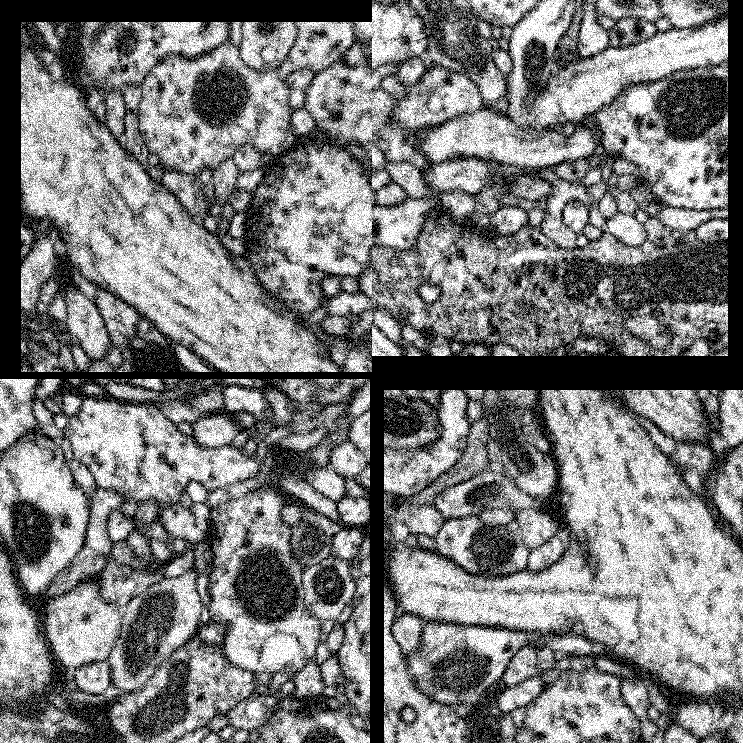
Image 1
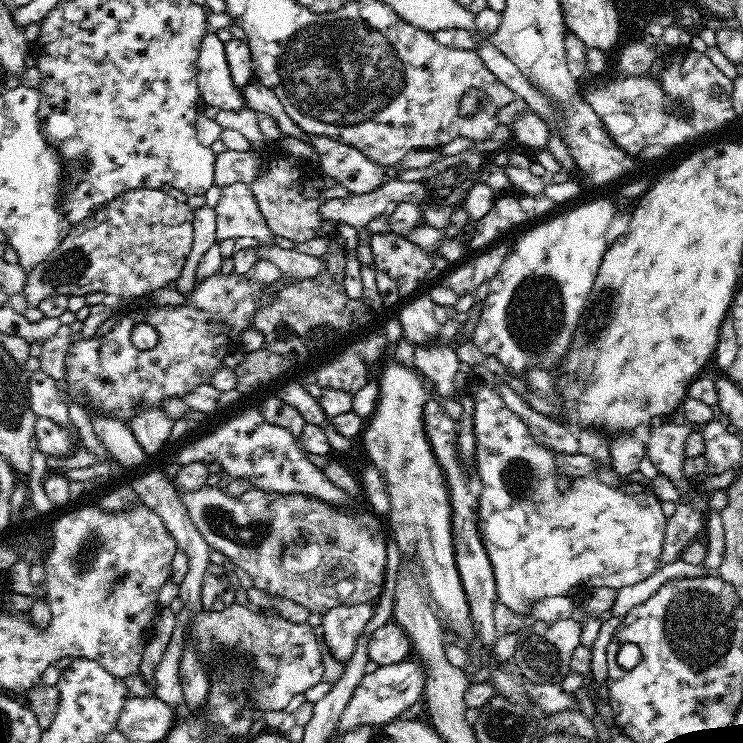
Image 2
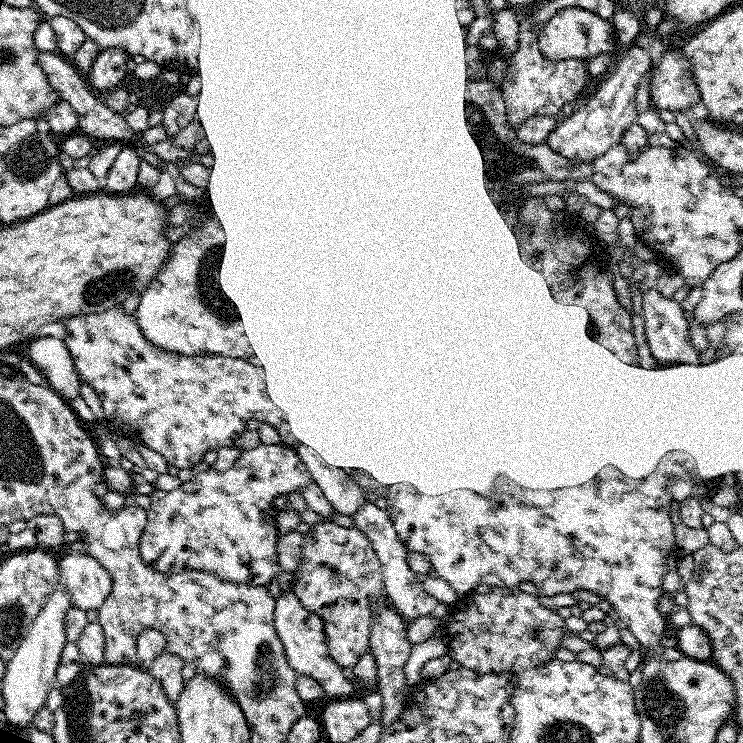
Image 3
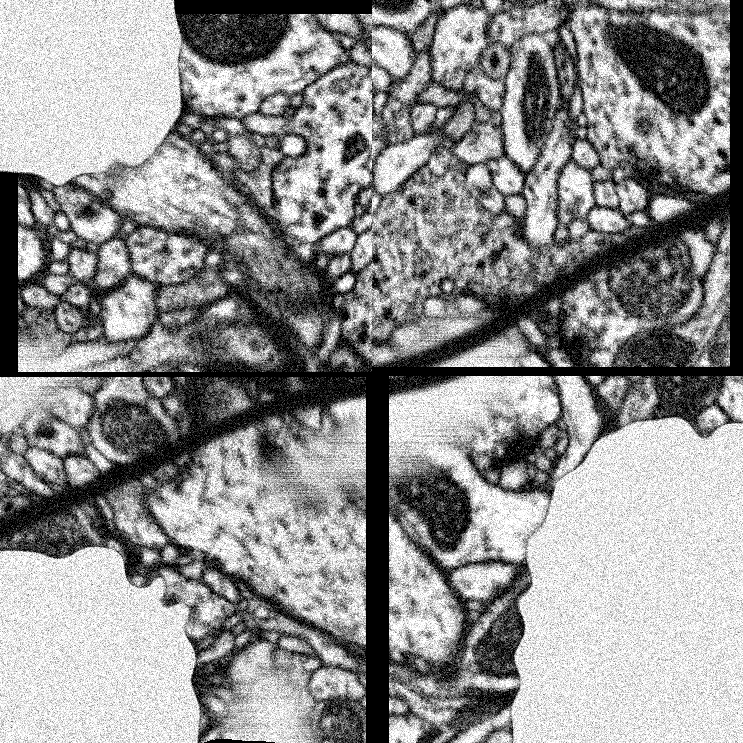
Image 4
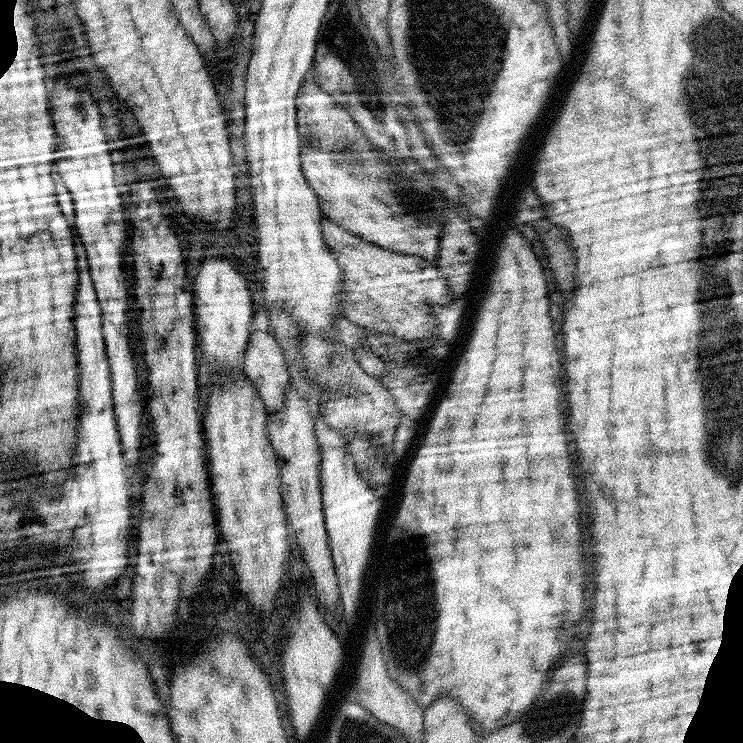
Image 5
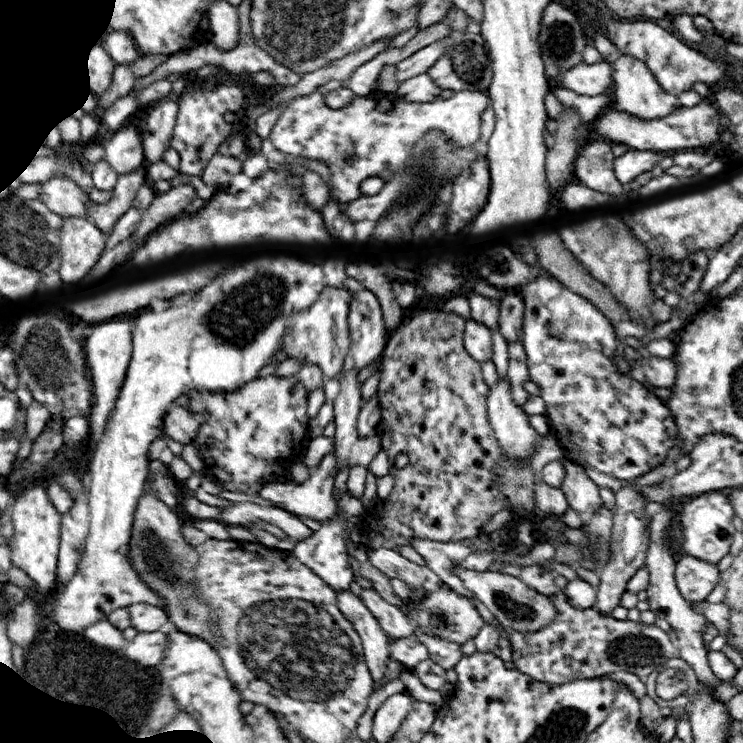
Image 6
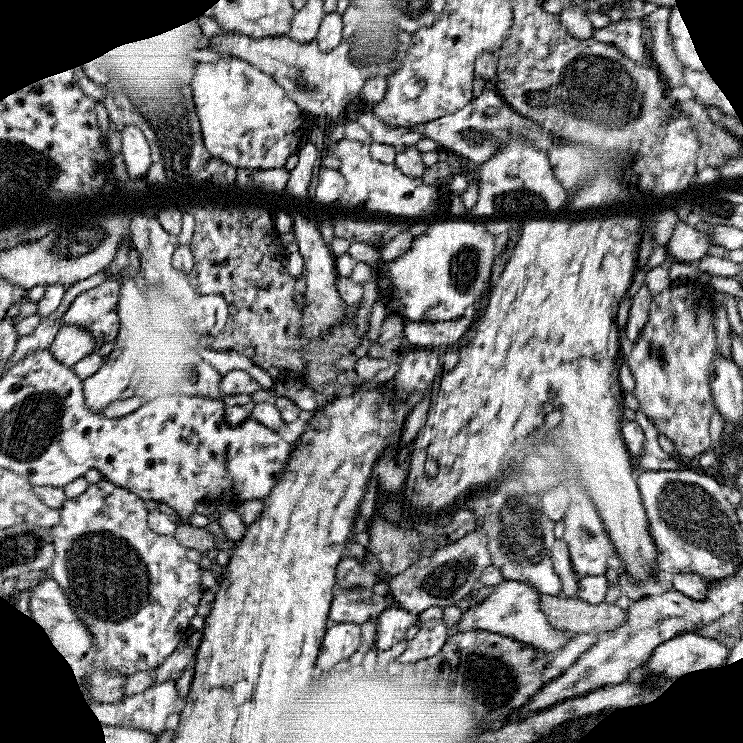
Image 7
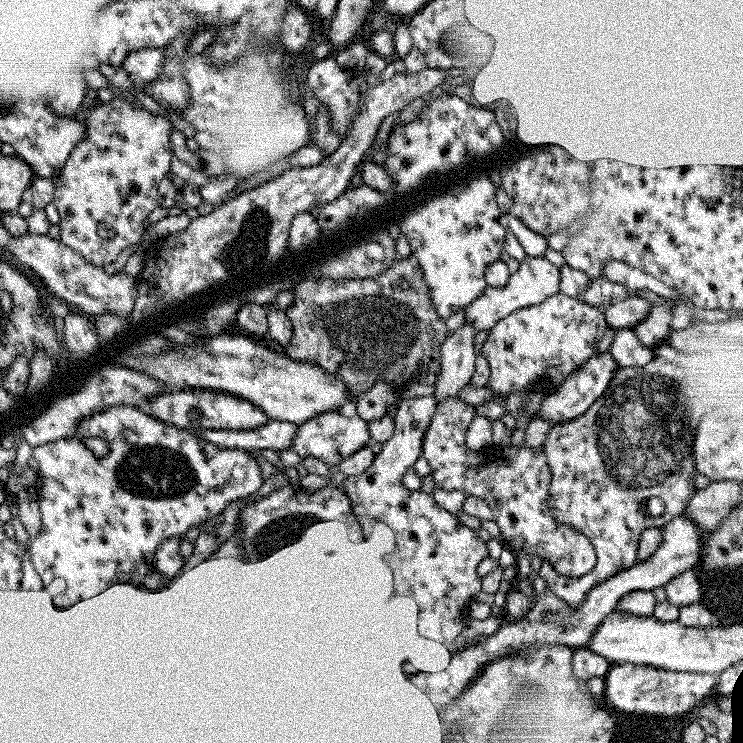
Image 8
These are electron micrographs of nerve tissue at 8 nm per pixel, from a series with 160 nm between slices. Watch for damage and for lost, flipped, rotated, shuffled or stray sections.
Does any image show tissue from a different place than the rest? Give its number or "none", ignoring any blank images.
5

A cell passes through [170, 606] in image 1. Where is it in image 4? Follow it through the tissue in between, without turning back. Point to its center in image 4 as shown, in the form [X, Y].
[580, 409]

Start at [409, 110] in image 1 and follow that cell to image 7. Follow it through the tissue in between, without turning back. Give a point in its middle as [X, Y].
[99, 308]

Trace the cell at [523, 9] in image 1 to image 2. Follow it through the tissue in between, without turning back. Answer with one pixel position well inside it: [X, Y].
[48, 398]

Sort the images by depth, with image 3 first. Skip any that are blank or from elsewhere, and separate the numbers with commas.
3, 8, 2, 6, 4, 7, 1

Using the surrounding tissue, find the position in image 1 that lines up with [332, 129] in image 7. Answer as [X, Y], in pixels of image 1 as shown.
[250, 466]

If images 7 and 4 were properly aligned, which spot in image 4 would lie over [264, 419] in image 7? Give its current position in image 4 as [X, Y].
[345, 229]

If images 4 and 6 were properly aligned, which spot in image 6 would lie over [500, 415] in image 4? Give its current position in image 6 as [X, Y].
[245, 444]

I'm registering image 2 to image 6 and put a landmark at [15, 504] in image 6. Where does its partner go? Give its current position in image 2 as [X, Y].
[633, 43]

